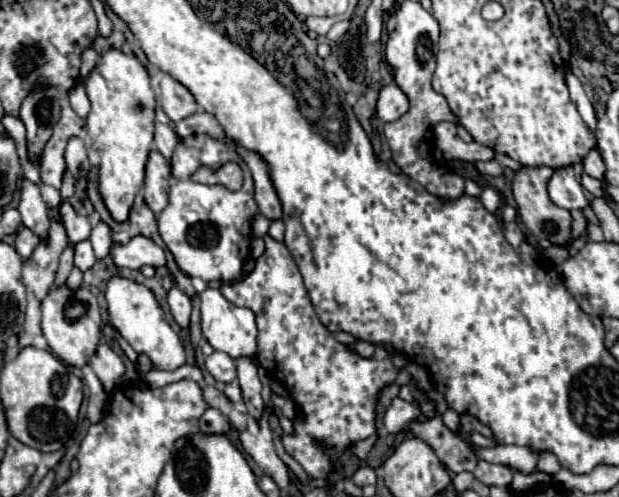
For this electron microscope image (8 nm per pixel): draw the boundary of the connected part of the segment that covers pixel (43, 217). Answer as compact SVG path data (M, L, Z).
M26 177L20 179L22 185L20 185L20 205L18 205L18 211L22 215L22 223L32 229L36 235L40 235L40 239L46 237L46 231L48 231L48 225L50 225L50 219L48 219L48 211L46 211L46 205L40 197L40 189L36 183L28 181Z

